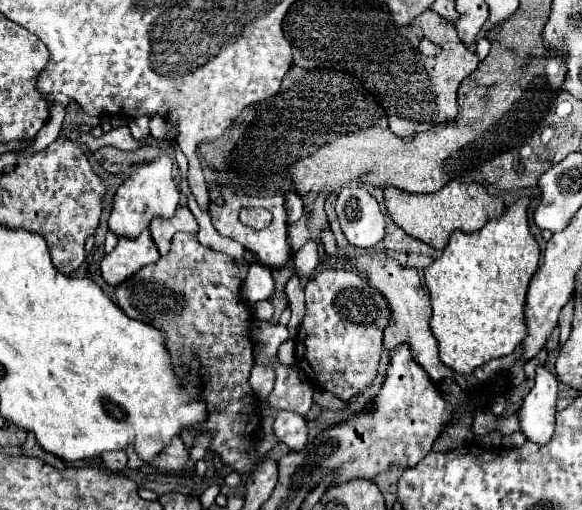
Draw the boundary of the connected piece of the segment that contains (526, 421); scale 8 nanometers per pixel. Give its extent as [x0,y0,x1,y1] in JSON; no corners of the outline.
[521,366,557,444]

